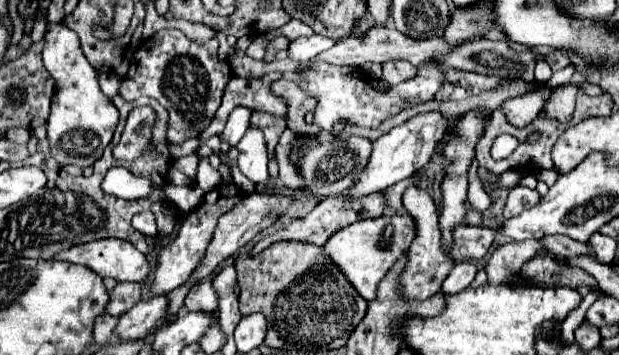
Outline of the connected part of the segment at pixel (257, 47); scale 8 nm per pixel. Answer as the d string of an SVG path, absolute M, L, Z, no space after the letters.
M256 37L252 39L252 45L246 49L246 55L252 57L252 59L262 59L266 55L266 47L268 47L270 39L266 37Z

